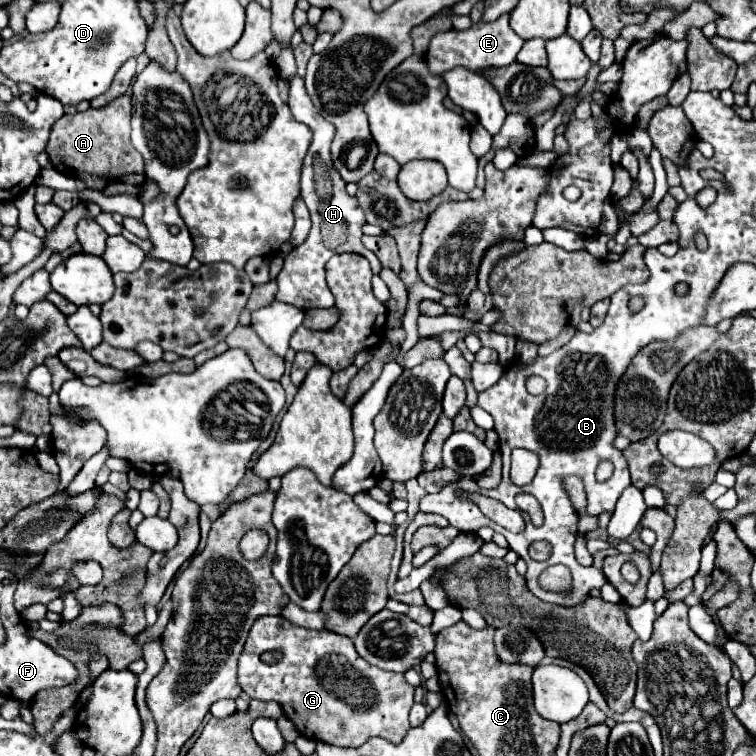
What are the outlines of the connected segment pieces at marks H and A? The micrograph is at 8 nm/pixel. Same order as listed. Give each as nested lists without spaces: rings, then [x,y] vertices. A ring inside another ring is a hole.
[[[302,77],[290,79],[288,105],[290,105],[292,115],[298,121],[306,123],[314,133],[312,145],[310,145],[304,165],[302,165],[302,179],[300,179],[302,199],[312,215],[312,229],[310,229],[306,241],[302,245],[298,245],[284,259],[284,267],[276,277],[276,281],[278,281],[276,299],[290,303],[302,311],[308,311],[308,309],[316,309],[316,307],[334,305],[334,297],[332,297],[330,289],[326,287],[326,279],[324,279],[324,265],[334,253],[362,253],[370,261],[374,275],[378,275],[382,267],[380,267],[380,261],[376,259],[376,255],[362,245],[362,235],[364,235],[362,227],[366,225],[364,211],[358,207],[358,199],[346,193],[346,181],[340,177],[340,173],[336,171],[336,167],[330,159],[330,143],[334,139],[334,127],[314,109],[312,101],[304,89]]]
[[[122,95],[100,109],[90,107],[84,113],[62,115],[52,125],[46,147],[54,169],[68,177],[84,179],[90,189],[104,191],[106,195],[118,195],[116,191],[138,195],[144,183],[144,159],[130,143],[130,113],[130,97]],[[110,187],[116,189],[108,193]]]

